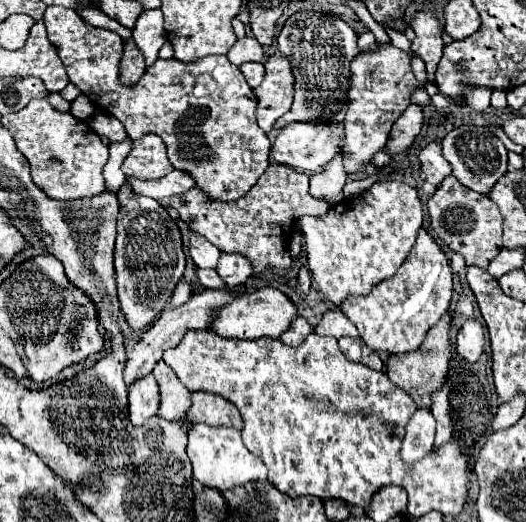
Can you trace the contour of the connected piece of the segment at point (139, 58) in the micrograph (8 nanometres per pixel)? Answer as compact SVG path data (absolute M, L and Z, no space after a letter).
M125 40L125 54L121 60L121 82L135 84L145 74L145 56L133 40Z

